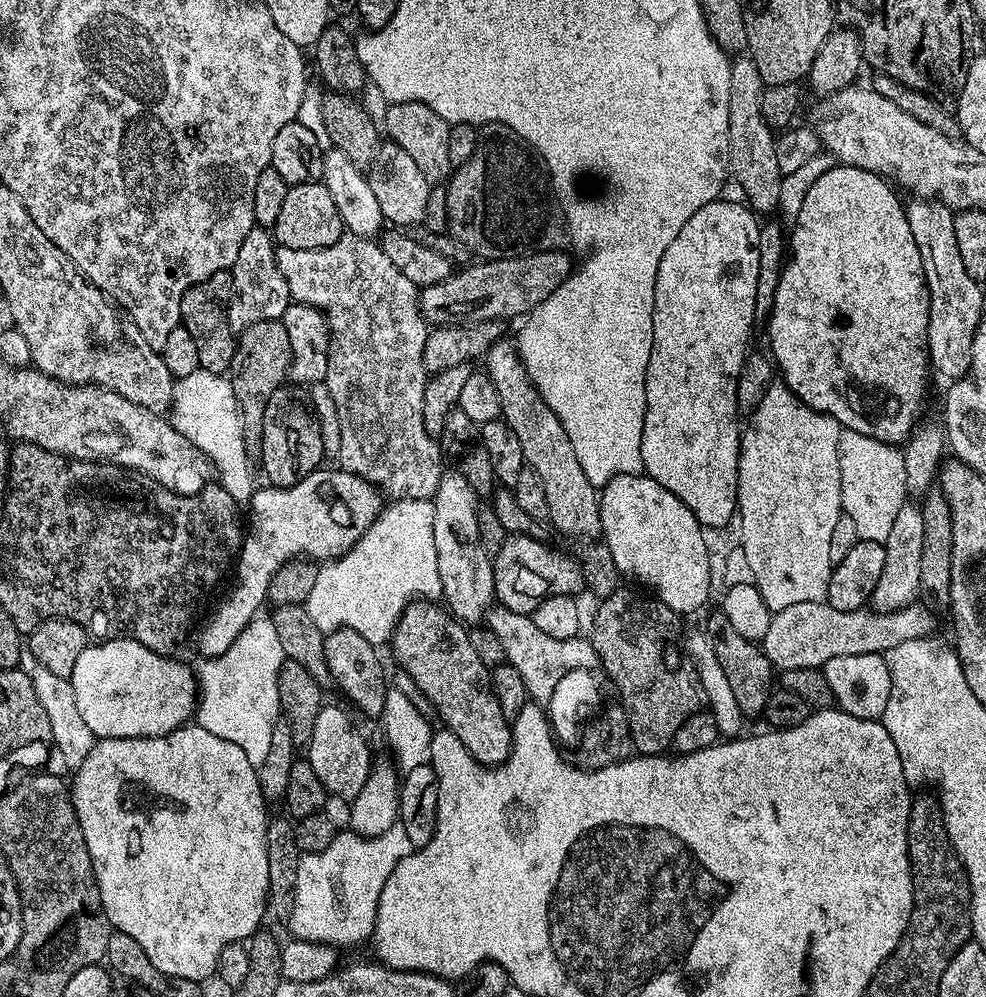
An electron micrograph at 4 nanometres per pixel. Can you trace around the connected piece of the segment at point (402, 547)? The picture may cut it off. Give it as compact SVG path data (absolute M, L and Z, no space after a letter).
M392 500L385 503L376 521L369 526L366 534L362 534L362 538L358 538L358 542L346 554L339 556L337 560L329 560L320 568L318 579L314 582L314 587L310 590L310 597L307 599L305 608L307 614L313 619L314 624L318 626L318 630L324 633L330 633L339 628L349 628L350 630L358 630L358 634L362 634L362 638L366 638L366 642L377 646L387 645L392 639L392 632L396 629L396 624L400 620L400 615L406 610L406 606L413 600L421 598L436 598L440 596L442 590L442 578L438 578L438 554L434 550L434 506L432 500Z

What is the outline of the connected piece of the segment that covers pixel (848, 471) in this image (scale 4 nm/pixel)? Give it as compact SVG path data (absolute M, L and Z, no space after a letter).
M844 430L838 442L838 466L843 515L854 521L861 540L884 541L908 496L903 451L897 445L878 438Z

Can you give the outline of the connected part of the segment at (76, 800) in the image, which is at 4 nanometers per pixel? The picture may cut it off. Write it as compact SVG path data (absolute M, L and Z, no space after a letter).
M195 722L178 727L165 736L97 739L90 754L86 754L86 762L74 769L70 780L72 805L82 826L82 838L86 838L86 850L90 850L90 862L96 875L98 890L102 894L106 918L115 931L130 934L130 938L134 938L134 942L138 942L138 946L146 950L146 958L150 958L150 962L154 962L154 966L158 966L162 974L174 978L207 981L207 976L216 976L220 951L228 944L247 941L252 933L261 927L260 919L263 918L264 912L266 913L268 903L266 830L270 812L264 809L266 801L260 789L256 769L240 747L234 746L234 742L226 742L226 738L210 734L210 730Z

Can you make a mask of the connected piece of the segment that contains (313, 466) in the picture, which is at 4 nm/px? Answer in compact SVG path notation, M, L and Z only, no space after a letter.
M287 391L275 392L266 402L266 414L262 418L262 446L258 460L264 463L264 472L268 475L267 483L273 488L289 488L302 478L321 467L325 459L322 446L322 431L313 410L305 401L287 396Z

